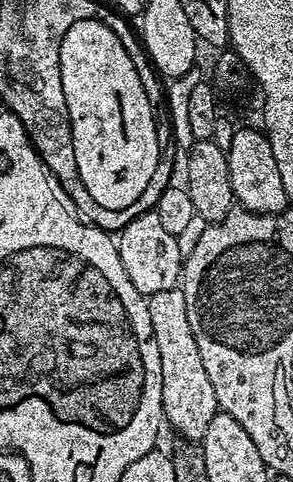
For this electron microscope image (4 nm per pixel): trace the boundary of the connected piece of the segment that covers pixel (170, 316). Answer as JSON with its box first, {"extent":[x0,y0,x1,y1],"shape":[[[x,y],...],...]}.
{"extent":[147,287,219,442],"shape":[[[176,287],[159,290],[159,294],[148,297],[147,303],[151,314],[152,340],[155,346],[159,346],[159,366],[163,370],[164,423],[168,427],[170,424],[181,440],[201,442],[219,409],[211,378],[207,378],[203,358],[199,358],[195,334],[191,334],[191,322],[187,319],[187,298],[180,287]]]}

